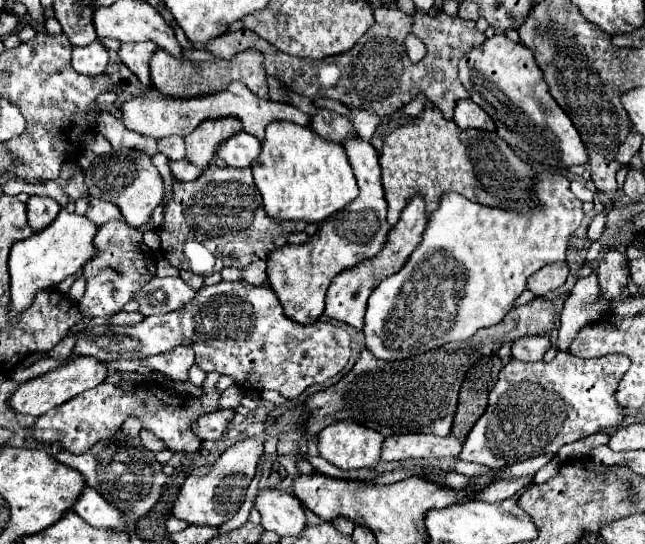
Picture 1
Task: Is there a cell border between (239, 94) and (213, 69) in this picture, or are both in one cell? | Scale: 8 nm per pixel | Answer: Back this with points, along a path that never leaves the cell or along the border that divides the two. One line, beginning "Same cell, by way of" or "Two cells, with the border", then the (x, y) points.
Two cells, with the border (156, 93), (164, 96), (189, 98), (217, 92), (228, 87), (228, 84), (231, 84), (233, 81), (240, 81), (257, 97), (268, 98)

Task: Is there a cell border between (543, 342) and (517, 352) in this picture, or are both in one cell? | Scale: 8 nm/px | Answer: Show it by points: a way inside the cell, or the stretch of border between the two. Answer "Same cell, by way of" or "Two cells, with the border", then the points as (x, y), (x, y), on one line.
Same cell, by way of (518, 345)

